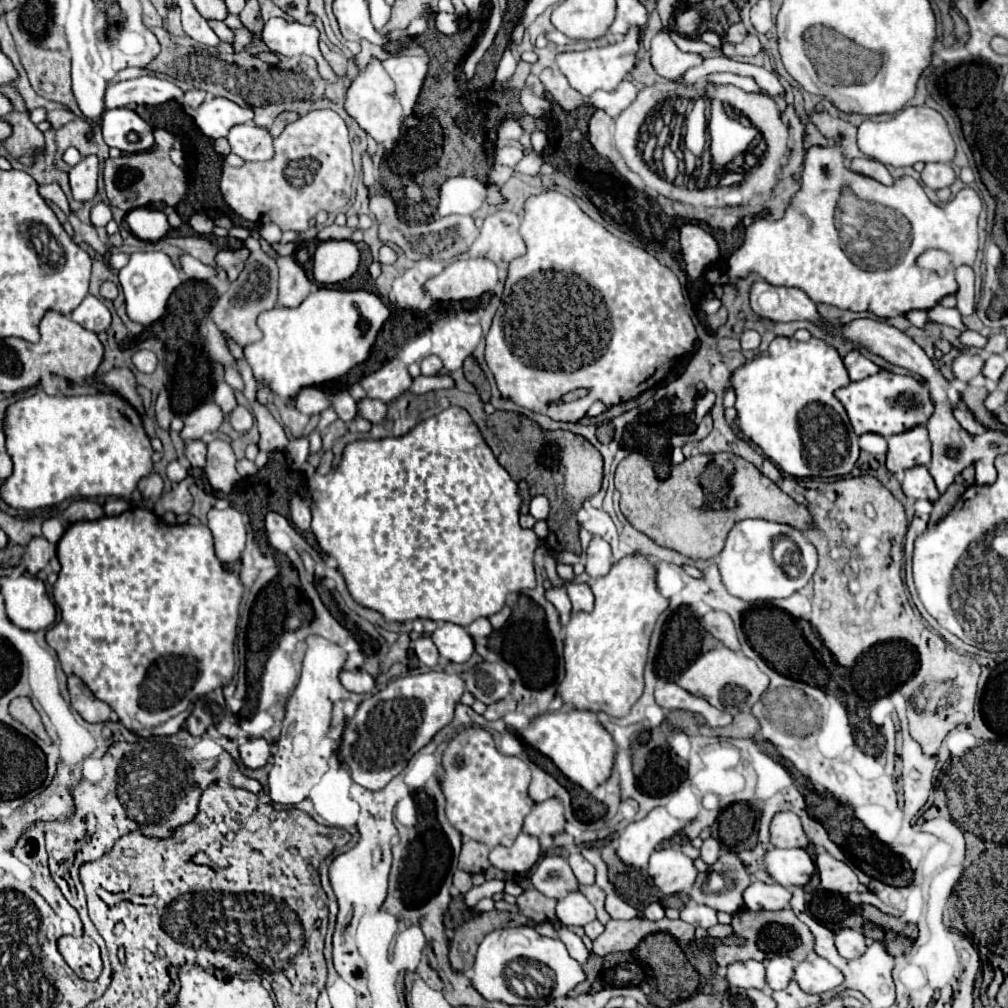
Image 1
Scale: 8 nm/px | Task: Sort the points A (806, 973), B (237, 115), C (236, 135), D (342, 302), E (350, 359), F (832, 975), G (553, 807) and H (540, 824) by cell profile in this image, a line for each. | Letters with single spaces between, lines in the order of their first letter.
A F
B
C
D E
G H

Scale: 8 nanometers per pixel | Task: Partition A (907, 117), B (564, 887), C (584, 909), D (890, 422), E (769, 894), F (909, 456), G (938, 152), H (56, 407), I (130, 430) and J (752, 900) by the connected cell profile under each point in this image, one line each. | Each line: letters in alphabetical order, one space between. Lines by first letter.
A G
B
C
D
E J
F
H I

